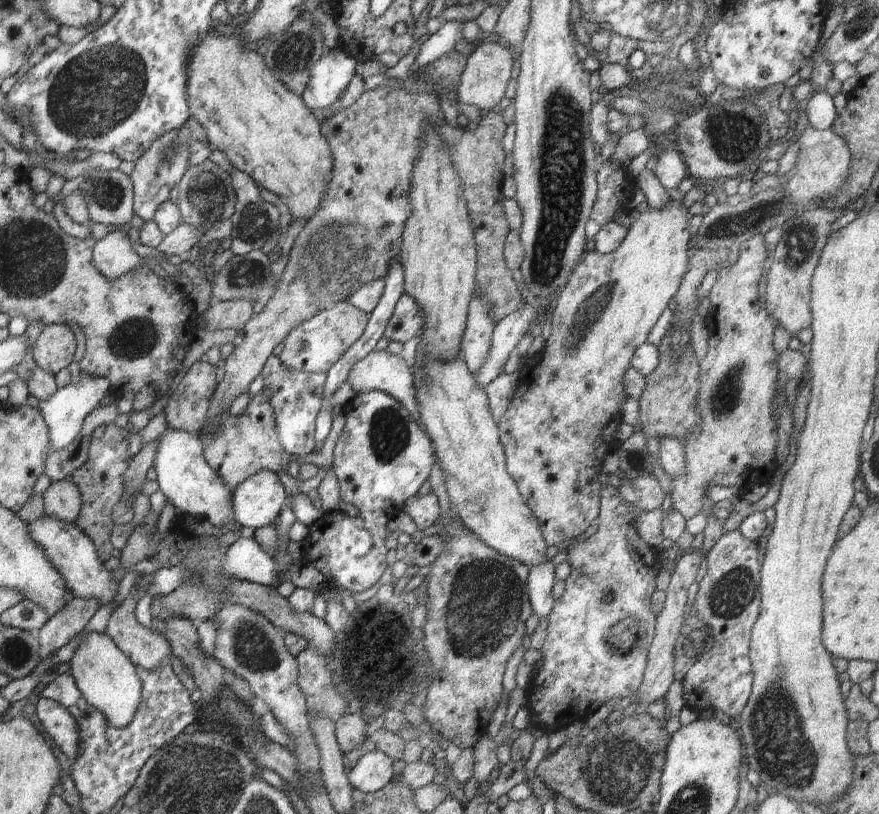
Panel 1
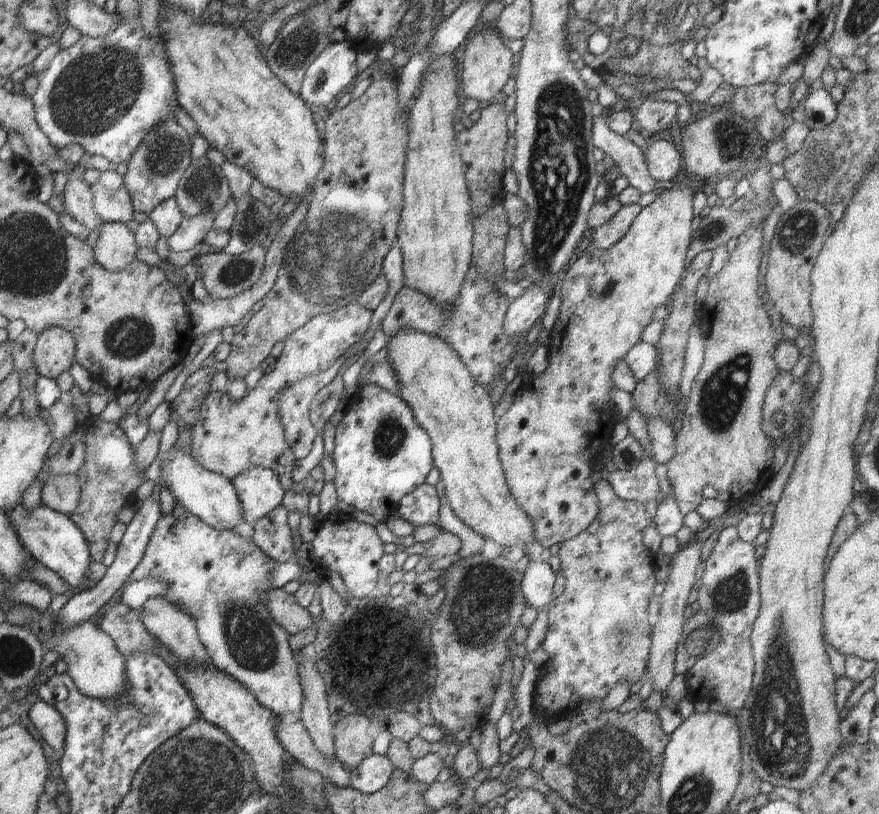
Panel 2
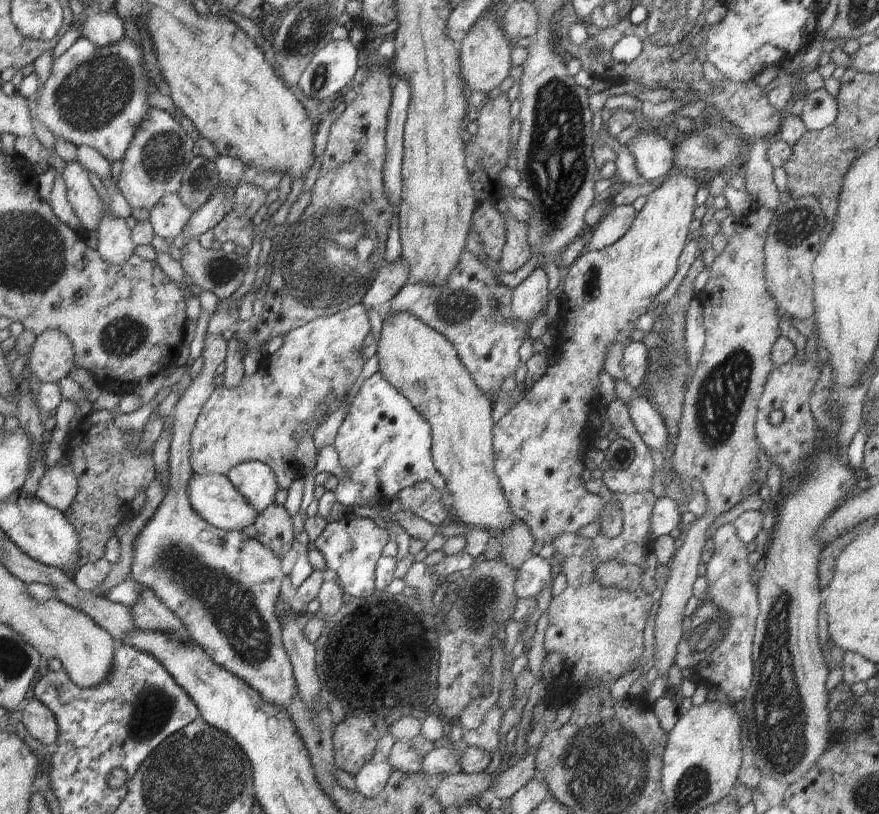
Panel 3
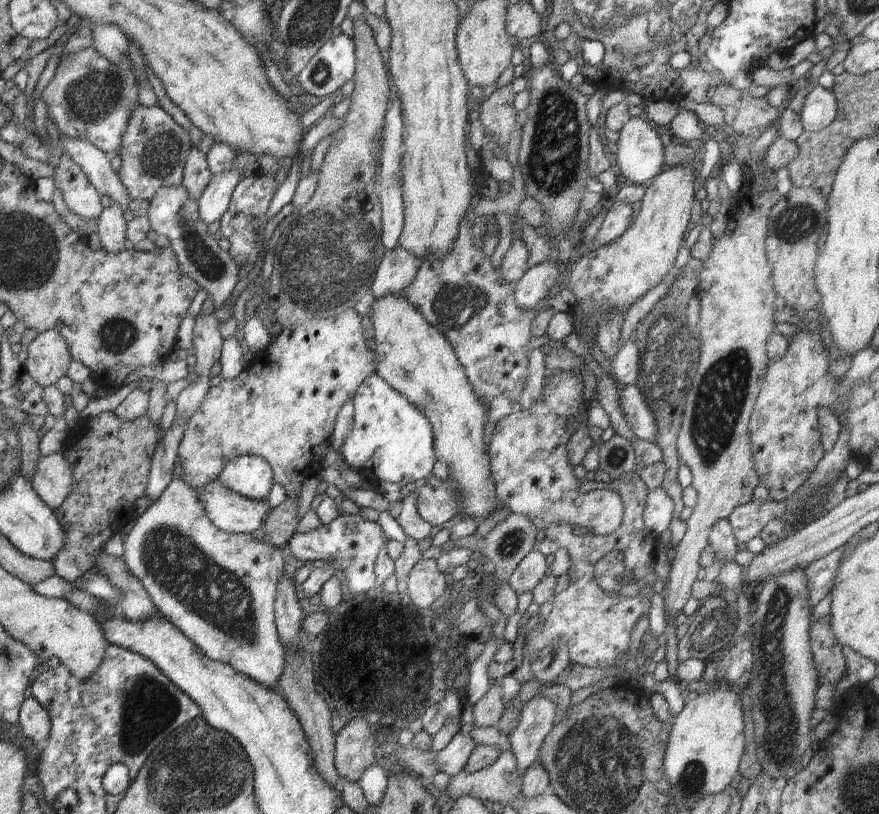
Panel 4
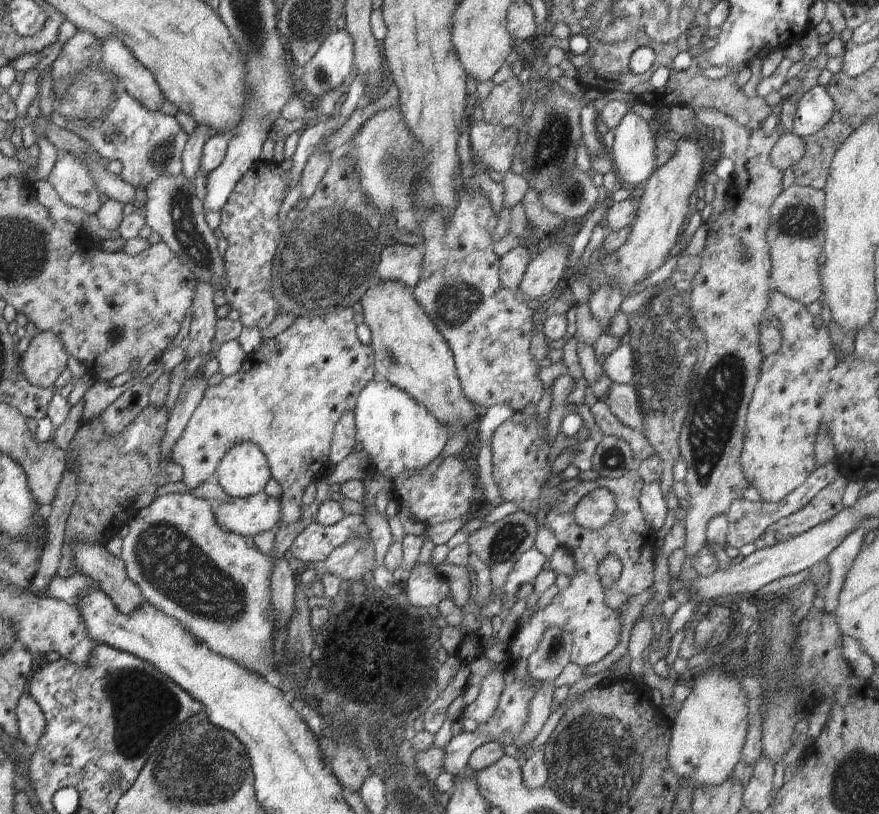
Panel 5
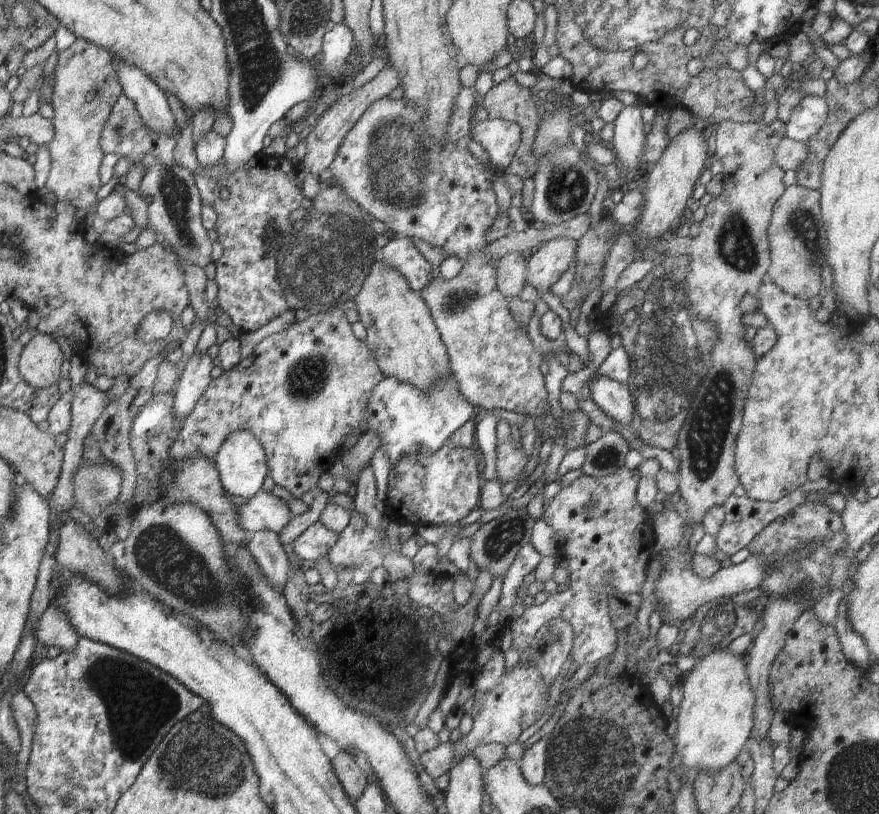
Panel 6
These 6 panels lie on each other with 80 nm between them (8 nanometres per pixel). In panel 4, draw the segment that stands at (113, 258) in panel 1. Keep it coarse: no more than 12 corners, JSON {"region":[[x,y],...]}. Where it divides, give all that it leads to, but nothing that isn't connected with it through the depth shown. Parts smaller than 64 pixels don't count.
{"region":[[104,207],[98,218],[102,249],[130,247],[123,207]]}

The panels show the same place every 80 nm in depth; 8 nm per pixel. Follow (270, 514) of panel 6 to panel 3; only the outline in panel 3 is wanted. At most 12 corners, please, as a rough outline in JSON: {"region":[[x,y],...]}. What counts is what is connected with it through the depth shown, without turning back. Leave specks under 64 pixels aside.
{"region":[[193,474],[192,508],[212,526],[242,532],[258,513],[226,475]]}

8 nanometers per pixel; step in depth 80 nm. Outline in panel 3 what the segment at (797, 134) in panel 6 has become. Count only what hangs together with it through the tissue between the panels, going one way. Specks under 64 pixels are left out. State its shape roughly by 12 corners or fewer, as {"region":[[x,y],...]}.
{"region":[[825,88],[805,92],[800,118],[808,131],[836,121],[837,105]]}

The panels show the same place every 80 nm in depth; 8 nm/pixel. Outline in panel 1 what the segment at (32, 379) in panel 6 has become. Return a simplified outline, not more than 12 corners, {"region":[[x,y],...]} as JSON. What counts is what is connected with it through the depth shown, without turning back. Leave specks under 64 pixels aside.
{"region":[[48,324],[33,344],[38,367],[55,375],[76,354],[68,326]]}

